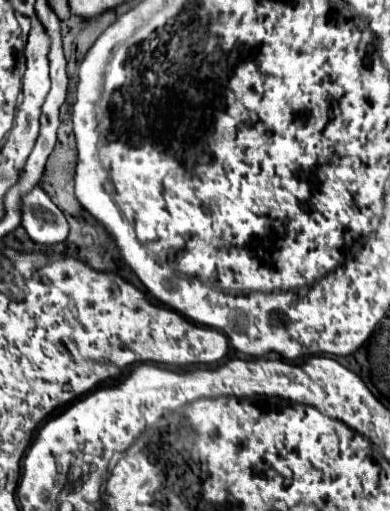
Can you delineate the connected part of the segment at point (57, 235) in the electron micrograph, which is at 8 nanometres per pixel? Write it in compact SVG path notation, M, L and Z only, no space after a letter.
M40 188L22 196L22 226L36 244L58 244L68 238L68 222L62 210Z

